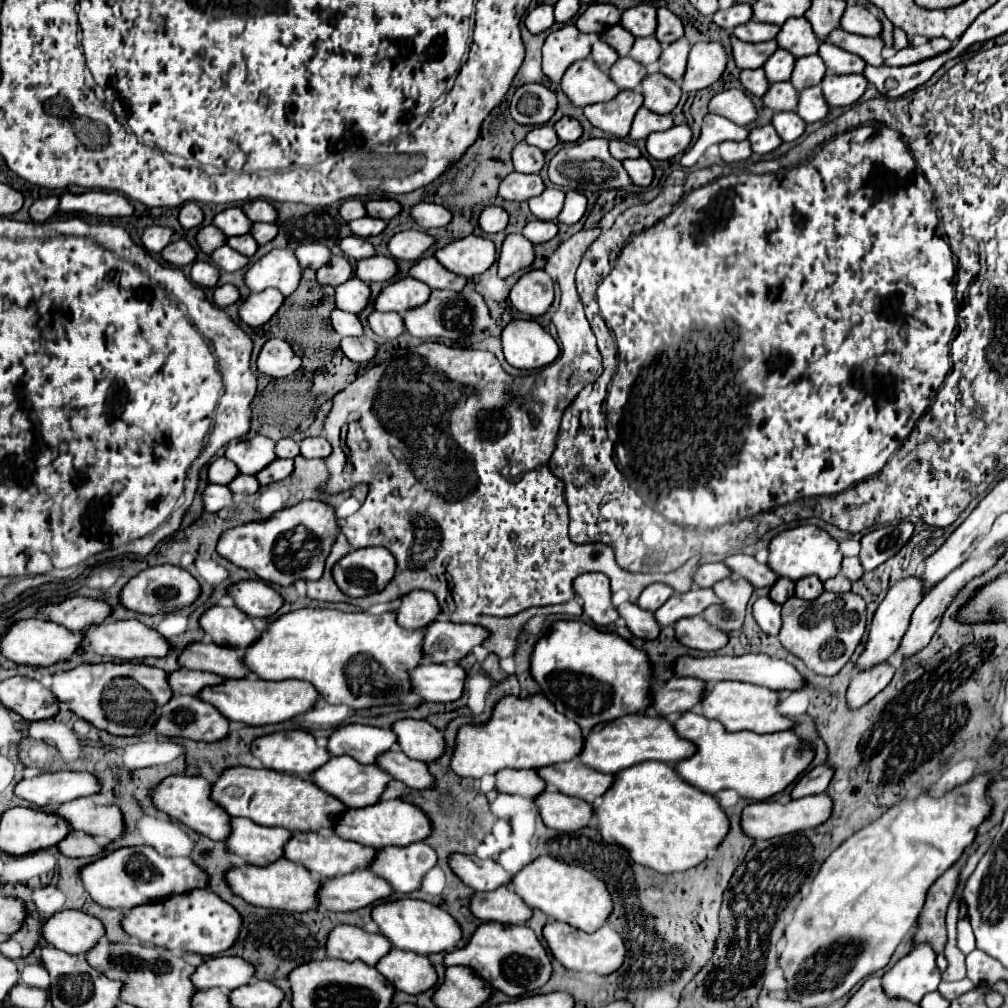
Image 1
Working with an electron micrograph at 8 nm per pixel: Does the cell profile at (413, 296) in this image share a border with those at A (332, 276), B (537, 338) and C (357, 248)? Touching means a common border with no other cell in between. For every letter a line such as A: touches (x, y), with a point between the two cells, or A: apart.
A: apart
B: apart
C: apart

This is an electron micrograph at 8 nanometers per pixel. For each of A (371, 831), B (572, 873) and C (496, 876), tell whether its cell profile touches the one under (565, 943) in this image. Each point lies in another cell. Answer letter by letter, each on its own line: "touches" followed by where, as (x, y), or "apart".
A: apart
B: touches (575, 927)
C: apart

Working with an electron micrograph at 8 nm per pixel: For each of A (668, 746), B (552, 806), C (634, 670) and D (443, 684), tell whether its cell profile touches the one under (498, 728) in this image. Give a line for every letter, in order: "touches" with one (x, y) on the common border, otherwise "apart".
A: touches (582, 746)
B: apart
C: touches (563, 714)
D: apart

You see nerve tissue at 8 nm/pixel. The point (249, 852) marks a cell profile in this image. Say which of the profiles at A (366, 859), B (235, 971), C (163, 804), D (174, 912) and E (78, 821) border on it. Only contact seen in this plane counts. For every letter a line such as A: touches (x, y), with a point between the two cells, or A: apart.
A: touches (286, 844)
B: apart
C: touches (230, 830)
D: apart
E: apart

